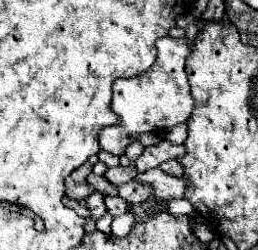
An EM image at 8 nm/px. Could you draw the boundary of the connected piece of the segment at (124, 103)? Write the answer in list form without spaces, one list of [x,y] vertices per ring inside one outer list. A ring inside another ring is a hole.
[[[164,36],[162,40],[156,42],[156,46],[158,46],[156,62],[152,64],[152,68],[146,74],[142,74],[134,80],[116,80],[114,82],[112,110],[118,114],[120,122],[116,126],[104,128],[100,132],[100,148],[114,156],[124,154],[124,148],[132,142],[130,134],[164,132],[166,128],[186,122],[196,108],[196,104],[194,104],[196,100],[190,94],[190,86],[188,86],[188,78],[186,78],[186,58],[190,54],[186,36],[184,38]]]

